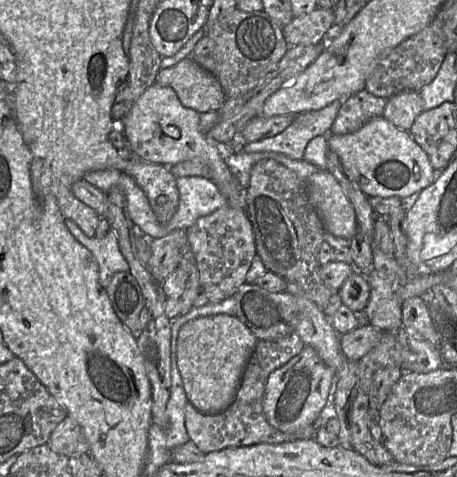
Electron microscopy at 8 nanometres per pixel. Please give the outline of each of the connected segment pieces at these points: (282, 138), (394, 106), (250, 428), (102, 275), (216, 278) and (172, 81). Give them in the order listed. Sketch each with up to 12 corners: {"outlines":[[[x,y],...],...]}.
{"outlines":[[[343,100],[297,114],[276,136],[245,143],[248,153],[302,160],[307,144],[327,136]],[[420,91],[387,99],[383,116],[410,131],[422,111]],[[295,331],[259,340],[227,410],[203,414],[187,401],[189,440],[206,455],[226,448],[314,438],[263,412],[270,373],[299,354]],[[71,220],[65,225],[98,264],[106,289],[116,272],[128,272],[110,226],[103,238],[88,237]],[[226,204],[185,232],[208,302],[232,297],[256,255],[246,212]],[[187,57],[161,68],[155,83],[171,87],[199,114],[226,100],[218,78]]]}

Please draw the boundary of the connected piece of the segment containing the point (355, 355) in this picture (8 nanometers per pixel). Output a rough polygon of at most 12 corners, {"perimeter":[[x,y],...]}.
{"perimeter":[[363,323],[340,335],[347,360],[359,360],[379,343],[383,330]]}

